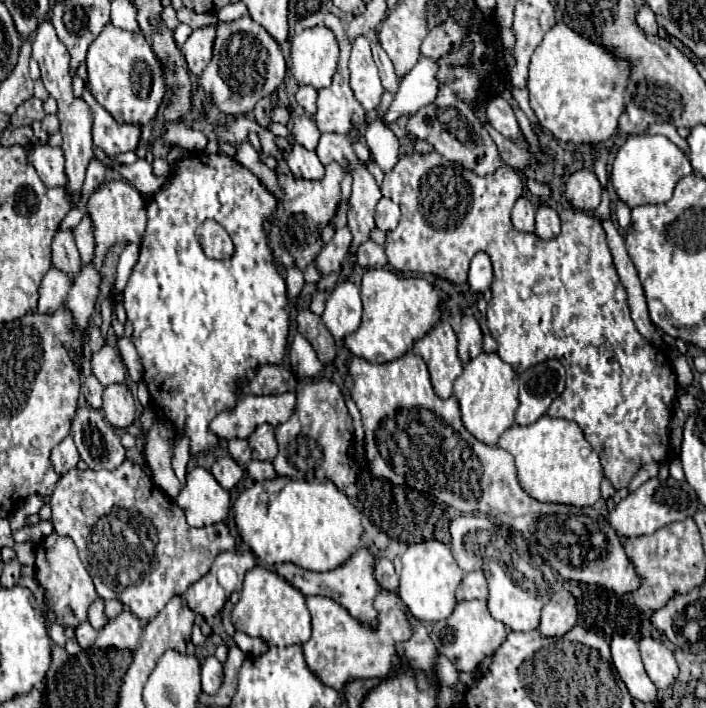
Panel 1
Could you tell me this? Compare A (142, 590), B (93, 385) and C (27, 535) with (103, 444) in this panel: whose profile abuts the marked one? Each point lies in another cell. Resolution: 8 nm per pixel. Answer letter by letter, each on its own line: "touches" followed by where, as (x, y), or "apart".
A: touches (107, 469)
B: touches (93, 407)
C: apart

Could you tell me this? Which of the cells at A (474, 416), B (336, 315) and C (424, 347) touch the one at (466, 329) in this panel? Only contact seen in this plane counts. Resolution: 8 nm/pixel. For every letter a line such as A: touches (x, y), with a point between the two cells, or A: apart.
A: touches (473, 358)
B: apart
C: touches (456, 350)

